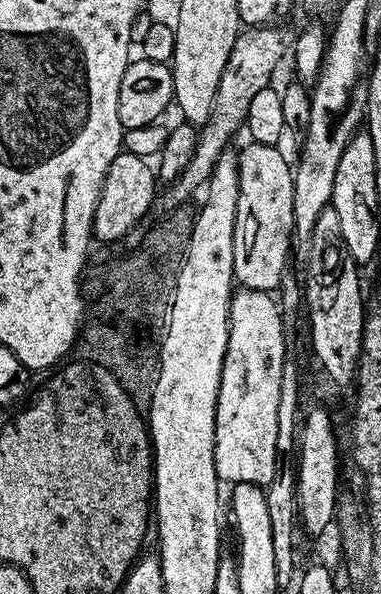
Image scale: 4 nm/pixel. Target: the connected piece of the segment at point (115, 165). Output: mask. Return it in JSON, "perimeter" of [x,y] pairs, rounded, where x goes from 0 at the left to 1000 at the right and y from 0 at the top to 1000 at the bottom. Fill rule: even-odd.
{"perimeter":[[[331,256],[307,259],[302,269],[291,269],[291,283],[281,283],[281,296],[249,343],[244,397],[257,409],[315,409],[357,379],[375,374],[378,360],[394,359],[402,335],[417,325],[417,300],[391,276],[383,268]]]}

